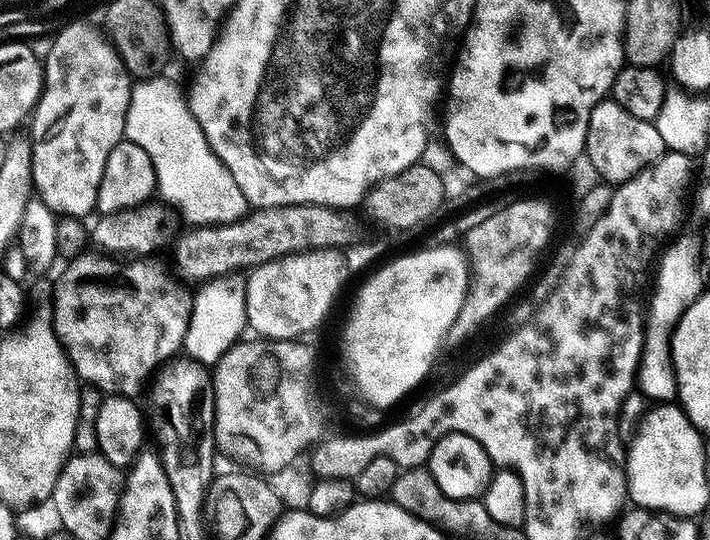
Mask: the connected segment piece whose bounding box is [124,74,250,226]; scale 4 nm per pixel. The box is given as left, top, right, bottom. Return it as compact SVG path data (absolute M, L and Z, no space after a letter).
M164 74L140 78L133 83L130 106L126 110L124 139L134 142L134 146L142 146L142 150L150 154L150 162L154 162L156 171L156 192L159 199L169 209L176 208L177 214L185 220L185 225L226 225L243 220L248 215L249 202L242 190L238 190L234 174L230 174L230 170L226 170L224 163L210 150L210 142L206 142L206 134L202 134L202 126L198 126L182 88L174 81L167 80Z

